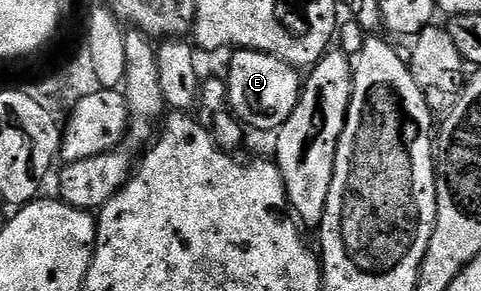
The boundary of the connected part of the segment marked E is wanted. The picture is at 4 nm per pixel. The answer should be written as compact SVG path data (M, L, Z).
M236 50L231 56L226 83L228 101L232 111L236 113L236 119L249 129L257 128L260 132L275 133L286 122L286 118L294 114L294 106L298 106L302 87L301 73L291 64L268 56L265 52Z

